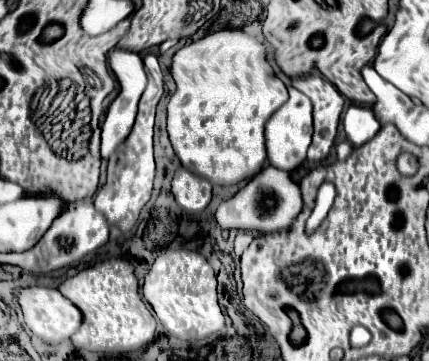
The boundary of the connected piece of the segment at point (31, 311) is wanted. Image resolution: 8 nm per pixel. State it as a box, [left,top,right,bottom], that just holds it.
[20,287,82,345]

